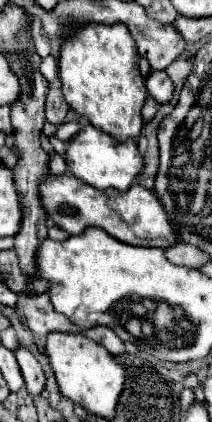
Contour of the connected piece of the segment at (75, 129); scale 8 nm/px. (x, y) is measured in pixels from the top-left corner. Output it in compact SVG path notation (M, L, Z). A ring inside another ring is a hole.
M70 122L70 123L60 126L56 134L60 134L60 140L68 141L72 137L74 137L79 132L79 130L80 128L79 128L78 123Z

